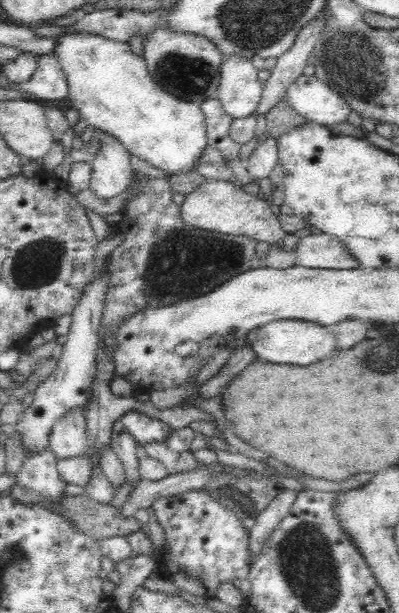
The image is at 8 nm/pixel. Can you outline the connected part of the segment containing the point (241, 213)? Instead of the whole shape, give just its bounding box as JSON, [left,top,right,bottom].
[180,179,286,244]

